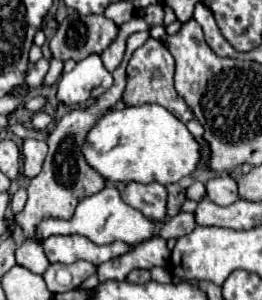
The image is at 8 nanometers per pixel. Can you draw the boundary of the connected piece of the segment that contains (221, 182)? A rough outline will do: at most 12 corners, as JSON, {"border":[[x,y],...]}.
{"border":[[230,174],[206,184],[208,198],[228,206],[240,198],[236,178]]}

